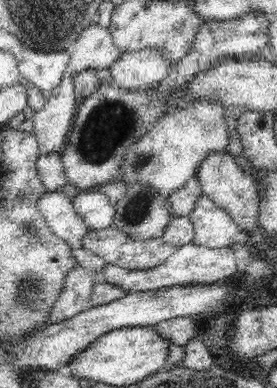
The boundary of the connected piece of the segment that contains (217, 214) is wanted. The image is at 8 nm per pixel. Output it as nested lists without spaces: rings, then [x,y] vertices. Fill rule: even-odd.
[[[197,196],[197,202],[189,214],[195,229],[192,244],[206,248],[242,246],[249,242],[245,232],[222,208],[208,196]]]

